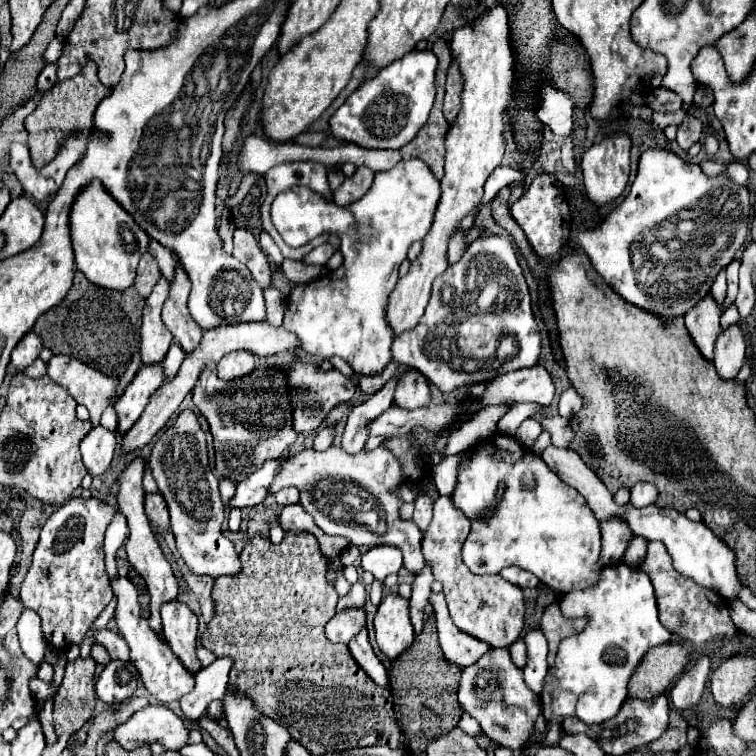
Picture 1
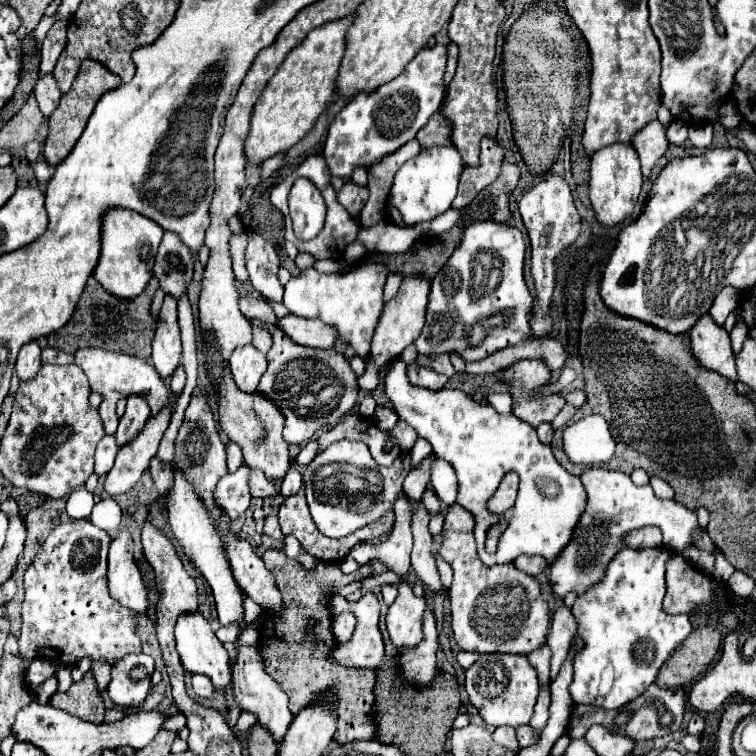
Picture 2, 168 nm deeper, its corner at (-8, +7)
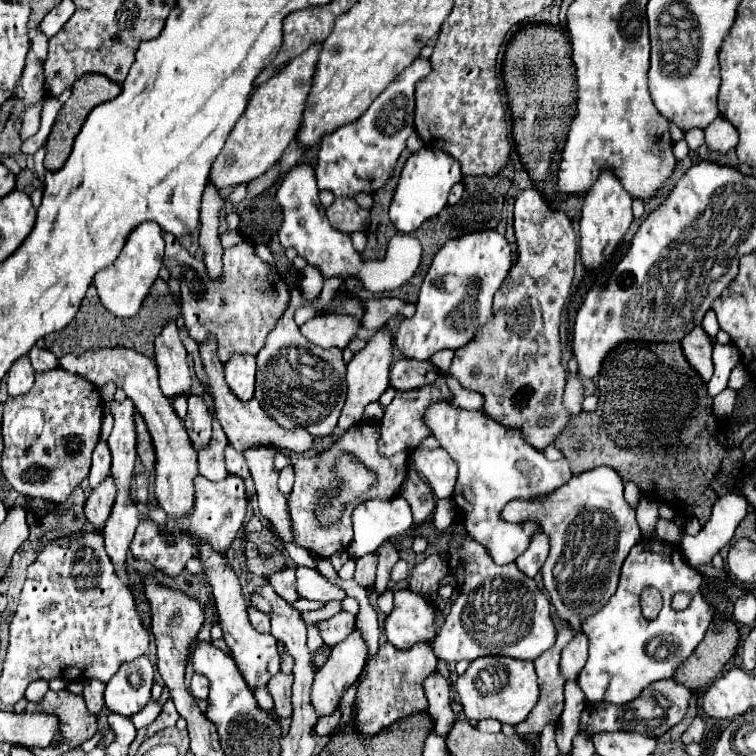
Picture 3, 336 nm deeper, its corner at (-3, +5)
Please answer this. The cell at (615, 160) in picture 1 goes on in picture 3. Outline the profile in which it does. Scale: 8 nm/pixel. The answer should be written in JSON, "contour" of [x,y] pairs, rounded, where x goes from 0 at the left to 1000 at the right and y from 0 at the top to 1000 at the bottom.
{"contour":[[[795,228],[792,238],[784,243],[782,254],[776,254],[771,265],[771,283],[769,283],[769,304],[766,304],[766,333],[769,333],[769,347],[774,357],[790,357],[798,352],[816,325],[821,323],[824,312],[829,310],[837,283],[835,283],[835,267],[837,262],[824,254],[824,246],[819,243],[819,235],[811,233],[808,228]]]}

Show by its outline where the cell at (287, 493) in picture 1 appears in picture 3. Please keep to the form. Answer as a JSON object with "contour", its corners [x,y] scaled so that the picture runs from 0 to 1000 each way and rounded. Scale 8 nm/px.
{"contour":[[[377,616],[372,624],[369,624],[369,648],[380,656],[388,646],[388,619],[385,616]]]}

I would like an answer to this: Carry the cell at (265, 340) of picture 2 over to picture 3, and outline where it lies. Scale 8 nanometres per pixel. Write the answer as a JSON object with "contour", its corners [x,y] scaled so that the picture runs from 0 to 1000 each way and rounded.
{"contour":[[[218,310],[218,352],[226,365],[239,373],[242,423],[250,444],[266,455],[276,447],[287,450],[290,479],[298,481],[311,468],[332,468],[348,460],[353,442],[364,434],[374,410],[382,405],[382,376],[369,360],[337,339],[329,323],[313,323],[295,336],[295,360],[290,370],[274,362],[271,347],[253,339],[231,312]]]}

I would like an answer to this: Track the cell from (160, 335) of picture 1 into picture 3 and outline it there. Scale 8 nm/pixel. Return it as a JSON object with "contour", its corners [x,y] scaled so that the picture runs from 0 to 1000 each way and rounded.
{"contour":[[[224,426],[205,450],[205,476],[210,484],[213,519],[221,526],[250,521],[253,492],[247,481],[247,463],[237,447],[231,426]]]}

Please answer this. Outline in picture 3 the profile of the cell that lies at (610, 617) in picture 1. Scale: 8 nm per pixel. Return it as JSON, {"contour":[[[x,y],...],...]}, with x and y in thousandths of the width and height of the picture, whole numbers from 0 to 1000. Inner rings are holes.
{"contour":[[[845,714],[835,725],[829,741],[824,743],[813,788],[798,807],[771,825],[771,836],[779,849],[779,870],[763,902],[769,902],[779,929],[827,931],[840,926],[861,902],[890,897],[896,884],[933,844],[938,823],[943,820],[946,802],[933,791],[927,772],[930,762],[909,746],[901,728],[893,722]],[[853,775],[866,775],[877,788],[877,804],[866,820],[853,820],[848,812],[845,783]],[[898,780],[917,786],[914,802],[903,810],[893,810],[888,804],[888,788]]]}

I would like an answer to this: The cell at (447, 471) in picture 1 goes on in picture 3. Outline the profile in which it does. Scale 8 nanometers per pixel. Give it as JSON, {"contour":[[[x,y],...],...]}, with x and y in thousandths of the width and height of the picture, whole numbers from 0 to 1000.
{"contour":[[[549,593],[544,611],[578,659],[597,659],[604,635],[604,614],[586,593]]]}

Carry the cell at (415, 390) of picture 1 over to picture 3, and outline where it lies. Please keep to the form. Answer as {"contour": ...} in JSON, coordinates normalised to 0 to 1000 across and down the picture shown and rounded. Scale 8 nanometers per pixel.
{"contour":[[[544,474],[525,476],[515,492],[517,513],[528,519],[546,516],[560,508],[575,508],[578,500],[581,500],[581,489],[570,479],[554,479]]]}

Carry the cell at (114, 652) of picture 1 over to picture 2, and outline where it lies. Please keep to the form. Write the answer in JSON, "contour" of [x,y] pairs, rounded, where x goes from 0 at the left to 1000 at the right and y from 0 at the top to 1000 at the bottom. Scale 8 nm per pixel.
{"contour":[[[93,688],[87,693],[74,696],[66,709],[58,714],[50,728],[45,743],[32,759],[34,791],[29,799],[29,839],[26,839],[26,865],[32,868],[32,889],[37,886],[40,873],[63,870],[69,876],[93,881],[106,870],[119,868],[122,873],[143,873],[151,878],[167,865],[188,862],[185,841],[180,839],[180,815],[169,804],[161,804],[143,786],[140,767],[140,746],[143,746],[143,725],[148,712],[119,693],[119,688]]]}

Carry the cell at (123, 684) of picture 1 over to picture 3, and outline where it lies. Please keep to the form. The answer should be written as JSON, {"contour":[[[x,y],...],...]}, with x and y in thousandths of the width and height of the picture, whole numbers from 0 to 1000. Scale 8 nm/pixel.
{"contour":[[[194,868],[163,878],[142,905],[139,934],[152,944],[173,950],[200,926],[202,894],[205,884]]]}

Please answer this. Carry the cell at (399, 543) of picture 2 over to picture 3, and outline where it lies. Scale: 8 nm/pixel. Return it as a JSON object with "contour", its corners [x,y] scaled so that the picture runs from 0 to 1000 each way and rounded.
{"contour":[[[525,741],[525,746],[517,751],[517,759],[515,759],[517,770],[533,770],[533,767],[538,767],[538,762],[541,762],[538,741]]]}

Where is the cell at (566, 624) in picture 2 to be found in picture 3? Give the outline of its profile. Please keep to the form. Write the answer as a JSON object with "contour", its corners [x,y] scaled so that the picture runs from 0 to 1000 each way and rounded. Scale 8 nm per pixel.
{"contour":[[[750,828],[742,831],[737,836],[734,854],[708,873],[713,907],[716,907],[716,923],[713,923],[713,931],[702,939],[702,944],[692,955],[681,958],[681,968],[687,974],[694,974],[700,968],[716,971],[718,960],[739,952],[745,942],[745,905],[747,905],[739,889],[739,873],[742,873],[742,860],[755,849],[755,844],[758,844],[755,831]]]}

